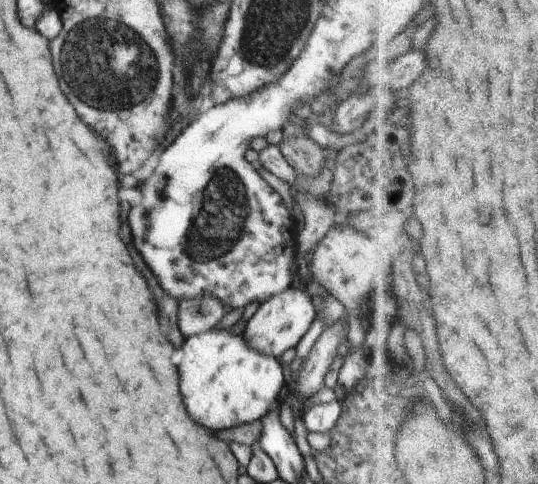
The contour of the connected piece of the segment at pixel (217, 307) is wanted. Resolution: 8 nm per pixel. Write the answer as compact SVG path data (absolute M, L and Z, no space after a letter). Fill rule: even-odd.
M201 295L192 300L179 301L180 332L188 338L210 331L225 316L225 312L225 307L214 295Z

